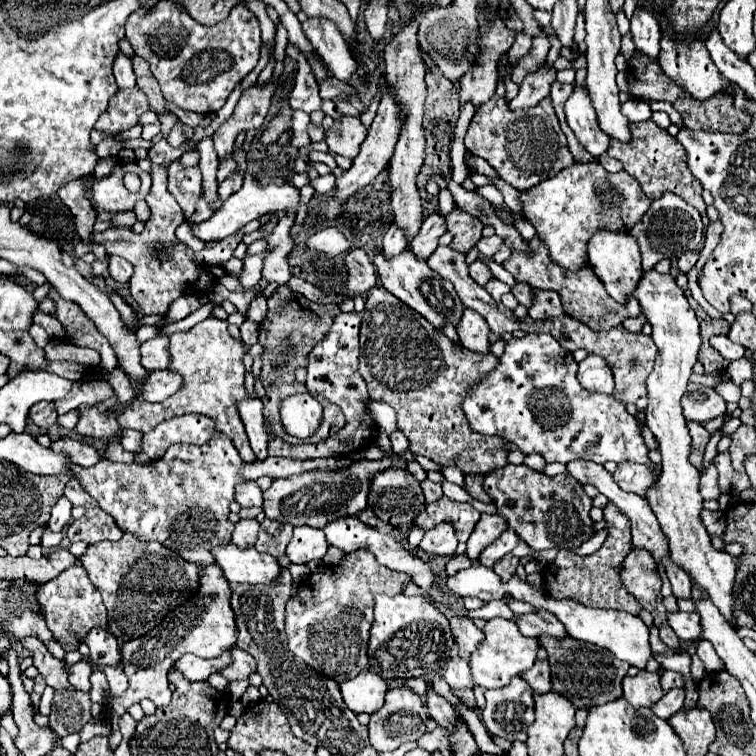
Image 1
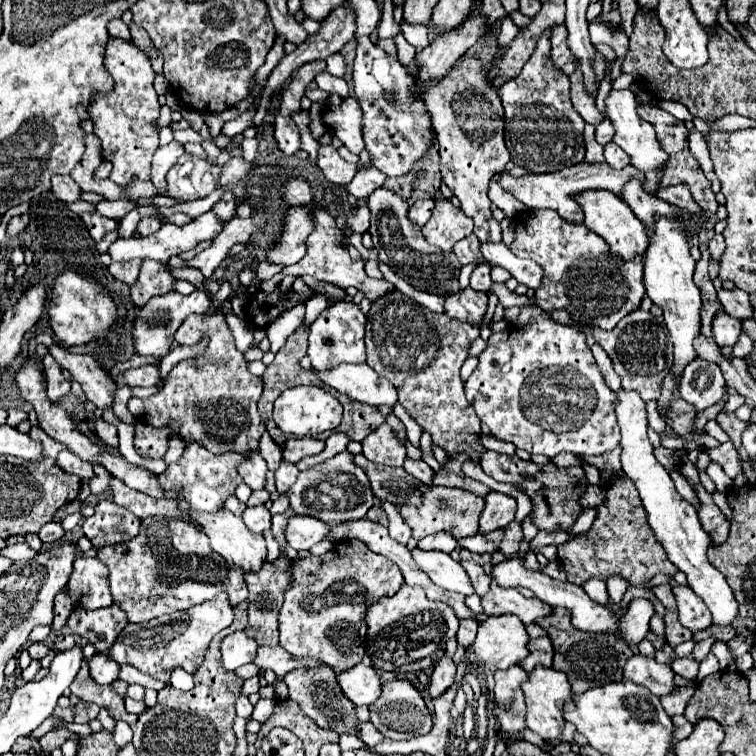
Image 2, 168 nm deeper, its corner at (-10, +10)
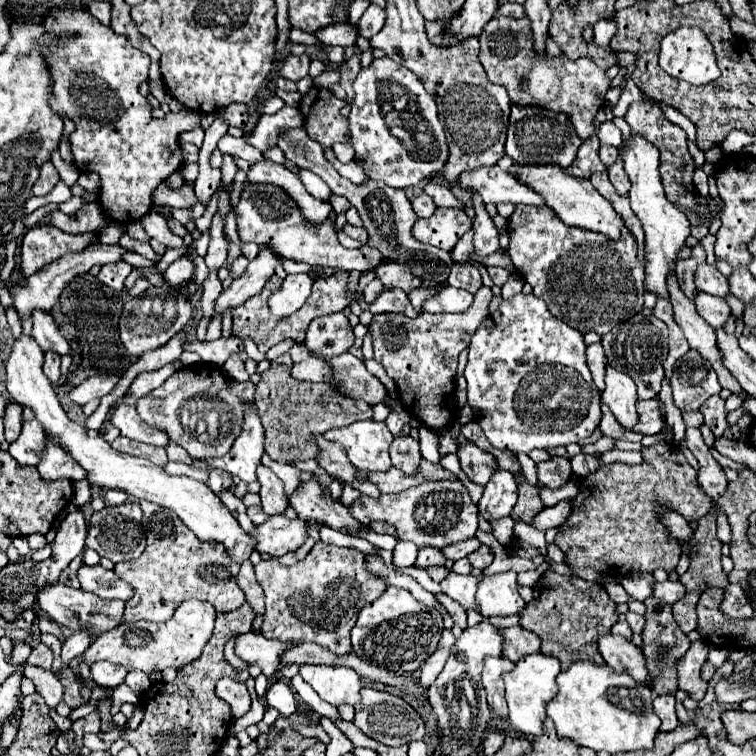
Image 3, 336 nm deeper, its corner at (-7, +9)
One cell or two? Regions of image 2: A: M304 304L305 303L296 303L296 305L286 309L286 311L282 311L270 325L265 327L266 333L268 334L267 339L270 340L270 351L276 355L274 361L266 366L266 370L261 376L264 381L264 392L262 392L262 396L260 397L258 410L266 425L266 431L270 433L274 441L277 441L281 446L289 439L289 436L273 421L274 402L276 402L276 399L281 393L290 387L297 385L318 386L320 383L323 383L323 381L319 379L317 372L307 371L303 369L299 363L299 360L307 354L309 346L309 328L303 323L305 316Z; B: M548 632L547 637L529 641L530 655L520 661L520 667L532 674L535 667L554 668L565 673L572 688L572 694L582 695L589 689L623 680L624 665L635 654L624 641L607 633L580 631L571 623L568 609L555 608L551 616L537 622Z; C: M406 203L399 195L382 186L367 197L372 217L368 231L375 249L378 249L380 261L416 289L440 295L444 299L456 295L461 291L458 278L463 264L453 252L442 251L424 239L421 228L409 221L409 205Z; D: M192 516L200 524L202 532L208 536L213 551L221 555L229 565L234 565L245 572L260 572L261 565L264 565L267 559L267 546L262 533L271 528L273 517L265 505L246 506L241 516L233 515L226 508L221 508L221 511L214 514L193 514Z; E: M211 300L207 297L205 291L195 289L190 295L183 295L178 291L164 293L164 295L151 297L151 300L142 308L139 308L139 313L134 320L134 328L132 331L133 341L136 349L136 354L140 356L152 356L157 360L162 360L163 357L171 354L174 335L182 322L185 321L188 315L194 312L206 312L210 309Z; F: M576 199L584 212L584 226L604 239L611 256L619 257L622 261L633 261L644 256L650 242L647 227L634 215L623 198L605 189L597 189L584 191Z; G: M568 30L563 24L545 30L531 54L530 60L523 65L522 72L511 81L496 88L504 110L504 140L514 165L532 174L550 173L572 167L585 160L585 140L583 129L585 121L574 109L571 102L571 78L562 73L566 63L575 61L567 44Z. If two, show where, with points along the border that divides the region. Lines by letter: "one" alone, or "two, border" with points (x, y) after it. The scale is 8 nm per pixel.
A: two, border (302, 323), (286, 338), (274, 353)
B: two, border (548, 635), (553, 647), (553, 667)
C: one
D: two, border (241, 516), (244, 524), (252, 532), (261, 534)
E: one
F: one
G: two, border (551, 30), (548, 38), (548, 59), (561, 72)

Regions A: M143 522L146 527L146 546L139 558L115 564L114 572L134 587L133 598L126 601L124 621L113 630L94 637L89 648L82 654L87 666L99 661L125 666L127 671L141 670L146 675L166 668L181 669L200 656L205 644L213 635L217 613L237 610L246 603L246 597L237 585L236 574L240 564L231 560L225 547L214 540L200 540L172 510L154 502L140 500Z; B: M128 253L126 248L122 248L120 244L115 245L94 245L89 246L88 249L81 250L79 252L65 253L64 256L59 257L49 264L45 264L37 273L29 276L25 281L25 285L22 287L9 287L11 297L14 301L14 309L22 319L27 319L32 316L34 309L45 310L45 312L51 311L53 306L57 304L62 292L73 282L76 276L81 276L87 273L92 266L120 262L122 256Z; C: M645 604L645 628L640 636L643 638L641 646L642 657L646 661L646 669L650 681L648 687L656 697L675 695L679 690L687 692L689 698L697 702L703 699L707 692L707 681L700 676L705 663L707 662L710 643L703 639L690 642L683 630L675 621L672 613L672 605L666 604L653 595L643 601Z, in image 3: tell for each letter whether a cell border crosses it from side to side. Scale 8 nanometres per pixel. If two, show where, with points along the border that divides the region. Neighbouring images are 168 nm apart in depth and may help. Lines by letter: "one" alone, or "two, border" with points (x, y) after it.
A: two, border (217, 612), (207, 601), (189, 598), (185, 599), (165, 621), (123, 621)
B: one
C: two, border (691, 643), (685, 655), (677, 663), (678, 688)

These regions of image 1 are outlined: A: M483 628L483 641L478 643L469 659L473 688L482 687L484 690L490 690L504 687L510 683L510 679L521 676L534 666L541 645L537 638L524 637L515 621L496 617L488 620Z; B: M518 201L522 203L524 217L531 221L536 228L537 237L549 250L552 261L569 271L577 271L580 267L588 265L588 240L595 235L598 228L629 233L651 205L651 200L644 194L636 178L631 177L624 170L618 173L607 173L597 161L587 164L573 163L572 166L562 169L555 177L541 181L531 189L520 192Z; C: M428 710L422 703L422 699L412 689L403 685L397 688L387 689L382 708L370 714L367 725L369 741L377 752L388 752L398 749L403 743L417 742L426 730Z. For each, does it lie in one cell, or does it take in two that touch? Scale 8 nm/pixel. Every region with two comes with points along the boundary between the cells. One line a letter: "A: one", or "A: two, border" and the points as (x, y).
A: one
B: one
C: one

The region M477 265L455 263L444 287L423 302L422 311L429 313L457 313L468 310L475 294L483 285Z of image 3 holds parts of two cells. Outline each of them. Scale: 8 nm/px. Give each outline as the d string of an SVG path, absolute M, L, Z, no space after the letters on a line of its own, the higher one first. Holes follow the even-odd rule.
M465 262L461 264L455 263L451 268L451 273L445 284L465 289L467 292L470 292L471 295L475 294L475 292L483 286L481 283L481 274L479 272L477 265L470 266L470 264L466 264Z
M444 284L441 290L423 302L422 311L429 313L457 313L468 310L473 297L465 289Z

